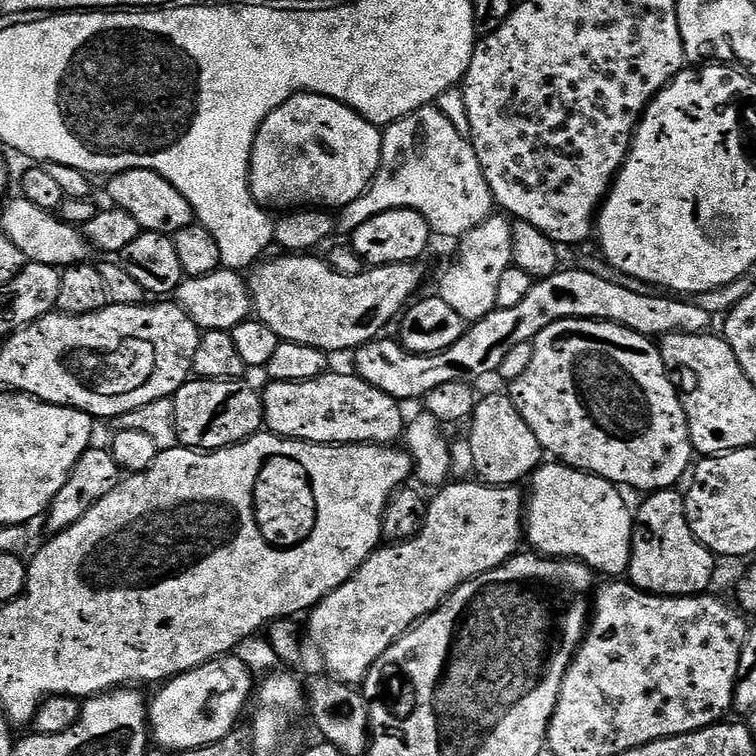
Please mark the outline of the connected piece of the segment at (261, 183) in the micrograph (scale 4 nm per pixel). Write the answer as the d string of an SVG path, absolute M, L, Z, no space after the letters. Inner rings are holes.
M299 92L297 96L291 96L282 106L278 106L273 112L264 119L258 134L254 138L252 147L252 165L248 171L248 185L252 191L252 196L256 203L265 210L272 208L282 208L280 210L299 210L299 209L323 209L339 210L346 207L350 202L354 202L372 185L372 179L376 177L377 170L380 169L380 159L382 158L382 142L384 133L377 125L372 124L366 118L362 118L350 106L338 102L329 96L319 96L313 92Z

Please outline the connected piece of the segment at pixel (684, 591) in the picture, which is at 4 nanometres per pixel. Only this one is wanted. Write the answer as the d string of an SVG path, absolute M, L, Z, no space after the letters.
M661 490L659 492L653 492L645 495L644 500L640 504L640 509L637 507L634 512L634 523L632 525L632 557L628 563L628 570L626 573L627 579L636 588L641 588L644 592L653 592L656 596L698 596L709 591L708 588L712 584L712 579L716 576L716 563L718 563L717 557L712 551L708 549L704 543L699 540L694 533L690 530L688 525L688 515L684 513L684 496L676 490Z

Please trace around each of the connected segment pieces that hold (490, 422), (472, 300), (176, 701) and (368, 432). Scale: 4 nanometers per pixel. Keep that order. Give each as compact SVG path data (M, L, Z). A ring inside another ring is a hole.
M481 395L471 414L471 424L472 433L467 433L466 439L473 450L473 473L483 483L516 486L521 483L519 480L527 481L532 473L540 467L542 449L538 438L534 438L534 430L530 430L530 426L526 426L511 395Z
M499 215L489 216L478 227L459 237L460 253L440 280L438 295L446 302L446 306L458 310L458 314L466 322L481 320L496 311L498 282L502 279L502 274L513 267L512 224L503 215Z
M236 654L218 656L194 670L173 676L148 704L151 739L160 748L186 754L195 748L226 738L237 727L236 719L244 712L254 692L252 672Z
M328 370L324 375L310 378L308 381L275 381L268 384L268 389L263 389L262 401L264 405L264 422L263 427L271 432L274 436L285 436L287 440L305 440L311 444L387 444L395 445L404 435L406 427L406 416L400 413L401 405L392 396L386 395L382 390L370 386L365 380L360 379L355 374L343 376L340 372Z

